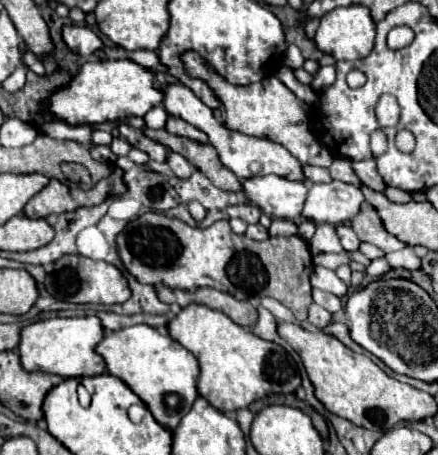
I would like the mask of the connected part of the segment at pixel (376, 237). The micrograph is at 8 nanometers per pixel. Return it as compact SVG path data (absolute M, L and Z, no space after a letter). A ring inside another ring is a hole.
M365 203L365 207L361 207L361 215L353 217L351 227L353 227L353 231L357 233L357 237L359 237L361 241L373 243L373 245L377 245L379 249L383 249L385 253L397 251L397 249L405 247L403 241L399 241L395 235L387 233L381 217L377 215L377 211L375 211L369 203Z

